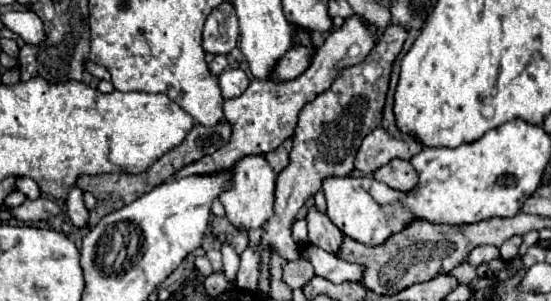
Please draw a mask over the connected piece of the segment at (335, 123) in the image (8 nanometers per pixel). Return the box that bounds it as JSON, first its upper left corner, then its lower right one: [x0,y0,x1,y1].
[258,24,408,260]

